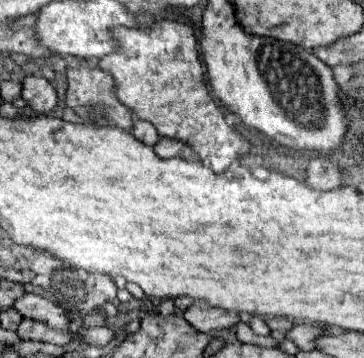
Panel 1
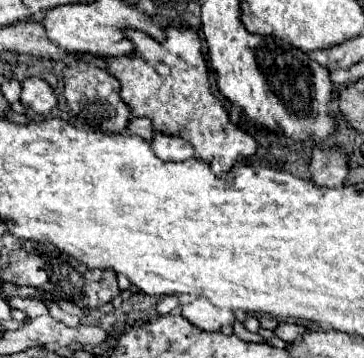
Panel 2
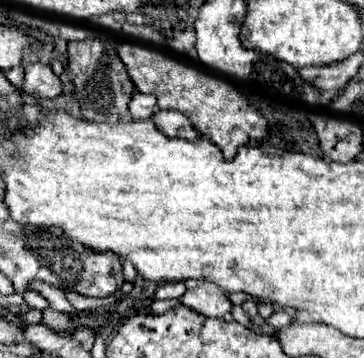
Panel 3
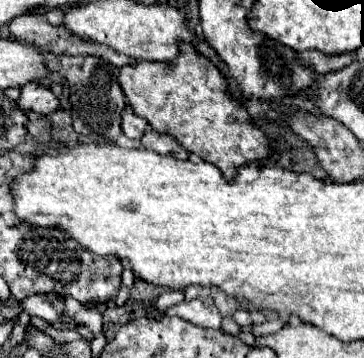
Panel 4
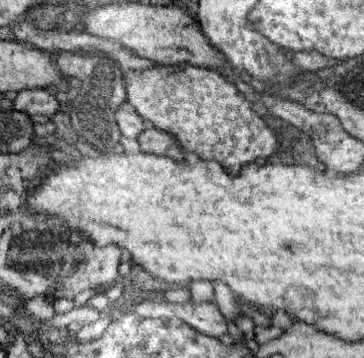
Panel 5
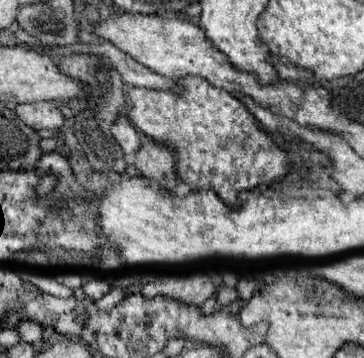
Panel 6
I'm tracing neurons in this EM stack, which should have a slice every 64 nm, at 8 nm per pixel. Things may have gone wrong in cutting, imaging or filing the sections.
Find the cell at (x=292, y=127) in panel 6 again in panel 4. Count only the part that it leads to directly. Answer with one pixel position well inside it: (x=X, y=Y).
(x=339, y=153)

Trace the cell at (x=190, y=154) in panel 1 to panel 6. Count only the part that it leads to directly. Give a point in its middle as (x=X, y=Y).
(x=157, y=162)

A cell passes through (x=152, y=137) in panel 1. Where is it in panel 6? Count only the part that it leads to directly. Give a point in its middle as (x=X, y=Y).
(x=130, y=140)

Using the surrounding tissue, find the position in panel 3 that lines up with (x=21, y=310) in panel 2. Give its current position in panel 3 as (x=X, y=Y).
(x=23, y=303)

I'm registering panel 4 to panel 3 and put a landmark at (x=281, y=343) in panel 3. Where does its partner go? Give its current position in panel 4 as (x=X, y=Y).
(x=279, y=351)

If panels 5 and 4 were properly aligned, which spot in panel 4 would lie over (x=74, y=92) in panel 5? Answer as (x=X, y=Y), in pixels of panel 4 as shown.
(x=74, y=91)

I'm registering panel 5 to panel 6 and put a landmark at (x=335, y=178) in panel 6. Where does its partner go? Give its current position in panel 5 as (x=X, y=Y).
(x=326, y=158)

